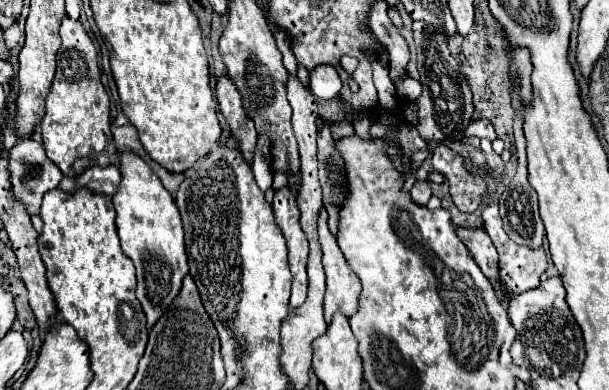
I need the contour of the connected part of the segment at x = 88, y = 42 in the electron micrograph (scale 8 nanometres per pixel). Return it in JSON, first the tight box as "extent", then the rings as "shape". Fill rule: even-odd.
{"extent":[40,16,116,176],"shape":[[[64,16],[60,36],[62,46],[56,60],[56,78],[46,98],[46,116],[40,128],[48,158],[58,164],[64,176],[76,176],[84,170],[84,160],[92,160],[98,166],[110,164],[116,156],[116,146],[110,132],[110,98],[100,82],[98,52],[90,34],[80,20]]]}

